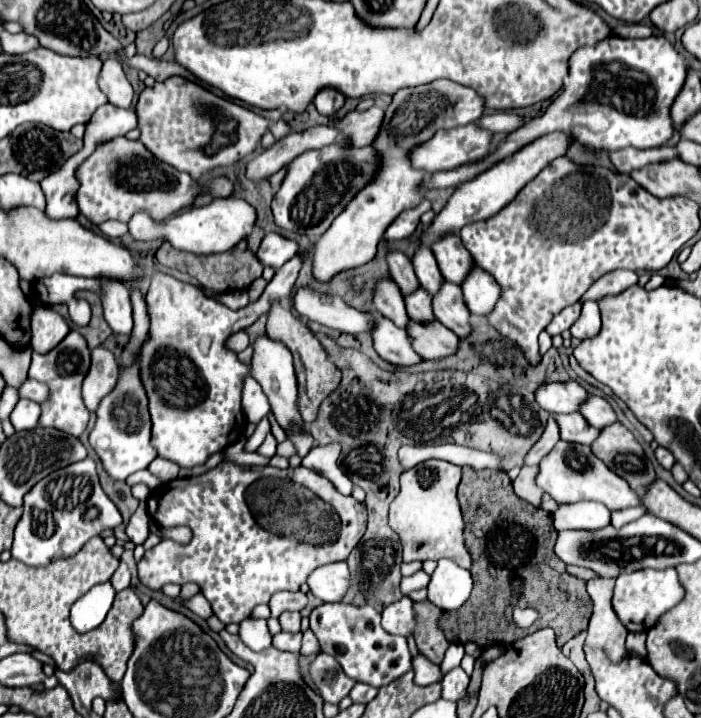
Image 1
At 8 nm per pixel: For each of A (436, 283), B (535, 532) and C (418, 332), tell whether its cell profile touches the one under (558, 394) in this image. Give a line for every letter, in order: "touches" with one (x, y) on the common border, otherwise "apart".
A: apart
B: apart
C: apart

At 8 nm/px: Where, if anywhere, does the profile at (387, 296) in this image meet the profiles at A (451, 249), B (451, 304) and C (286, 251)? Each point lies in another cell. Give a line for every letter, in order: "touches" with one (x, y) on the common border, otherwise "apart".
A: apart
B: apart
C: apart

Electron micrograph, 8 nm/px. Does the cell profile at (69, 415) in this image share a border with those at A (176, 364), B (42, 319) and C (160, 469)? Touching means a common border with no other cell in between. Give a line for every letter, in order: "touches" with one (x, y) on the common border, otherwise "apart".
A: apart
B: touches (54, 347)
C: apart

